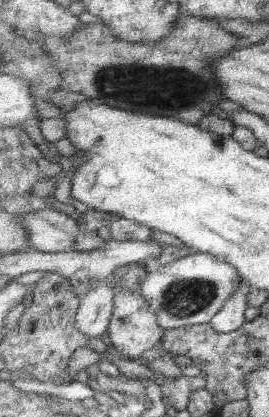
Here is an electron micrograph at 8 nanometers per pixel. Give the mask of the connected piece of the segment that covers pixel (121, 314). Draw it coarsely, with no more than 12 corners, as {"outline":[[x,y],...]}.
{"outline":[[118,290],[106,339],[143,361],[167,330],[140,292]]}

